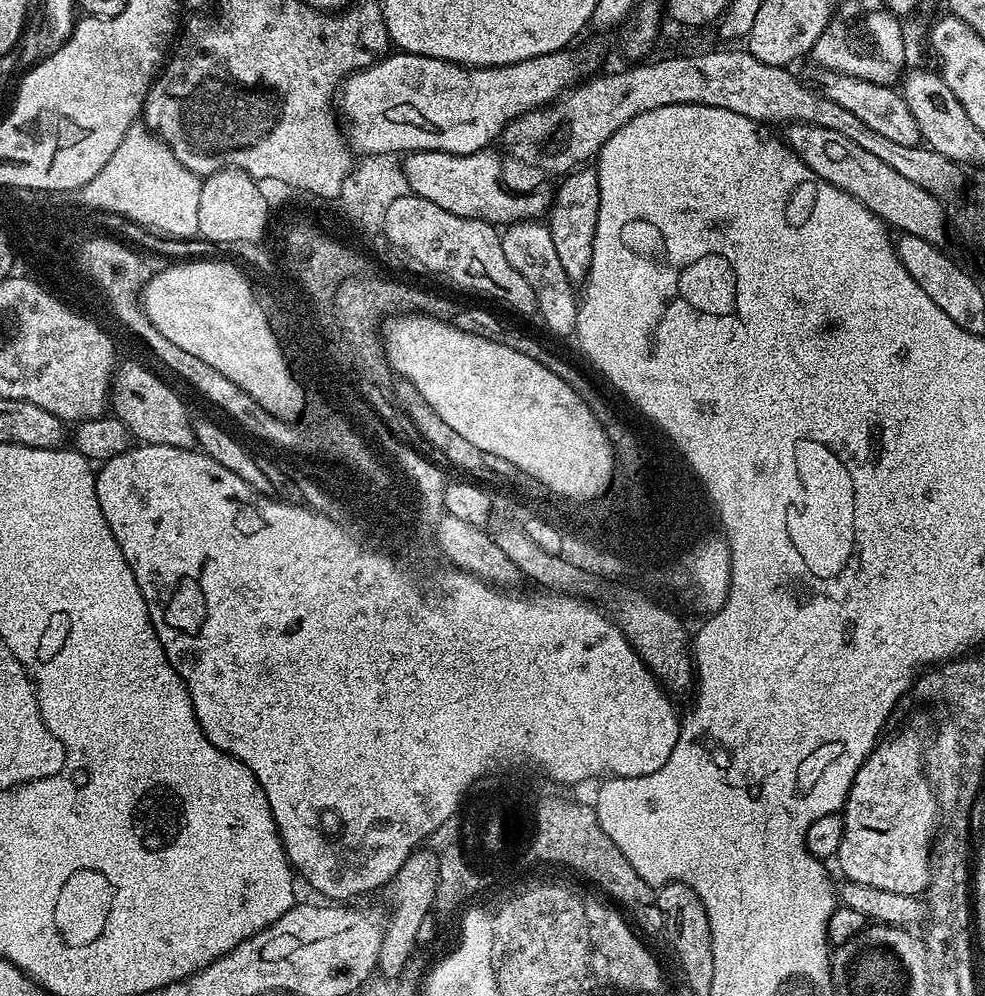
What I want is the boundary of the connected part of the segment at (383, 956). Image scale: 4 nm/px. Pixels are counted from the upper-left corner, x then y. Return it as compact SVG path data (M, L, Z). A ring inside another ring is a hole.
M417 850L412 853L396 877L387 885L386 892L392 895L392 904L396 907L396 916L389 915L384 926L384 937L382 938L382 950L380 951L379 971L385 972L391 978L399 977L400 971L408 964L408 960L417 951L416 939L420 936L420 927L424 919L430 916L435 902L435 887L440 881L438 872L439 855L435 851L424 852Z

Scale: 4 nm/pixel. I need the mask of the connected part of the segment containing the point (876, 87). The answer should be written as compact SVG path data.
M828 68L816 70L812 80L811 83L820 95L830 98L830 102L838 102L838 106L843 109L850 110L854 118L866 122L866 126L871 126L877 134L882 134L902 146L917 146L921 143L918 122L914 122L914 114L910 114L910 106L906 106L903 91L897 90L893 85L866 82L850 74L832 72Z

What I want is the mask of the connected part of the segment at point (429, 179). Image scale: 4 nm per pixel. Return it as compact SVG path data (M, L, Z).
M485 150L474 154L407 153L402 161L408 189L411 195L427 198L434 202L434 206L450 210L450 214L484 220L487 224L507 226L517 224L520 220L543 217L550 208L549 193L547 196L544 192L528 192L525 196L519 196L518 193L511 192L500 177L501 153L492 151Z

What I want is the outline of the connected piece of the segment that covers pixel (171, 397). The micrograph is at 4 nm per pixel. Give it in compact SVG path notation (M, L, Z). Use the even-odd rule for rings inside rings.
M121 363L115 369L110 393L110 408L119 415L137 441L146 444L165 444L191 448L196 443L193 417L188 417L184 400L164 380L159 380L148 368L140 364Z

